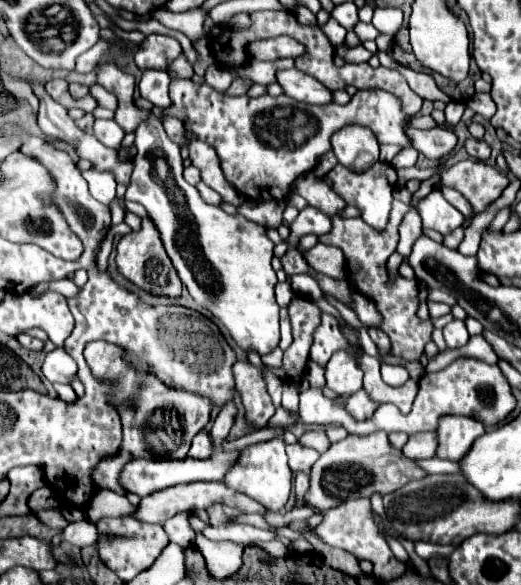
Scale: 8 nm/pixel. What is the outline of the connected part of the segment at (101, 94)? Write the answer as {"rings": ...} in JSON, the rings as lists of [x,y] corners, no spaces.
{"rings":[[[94,86],[92,90],[90,90],[90,94],[98,100],[98,104],[100,106],[104,106],[104,108],[116,108],[118,106],[118,102],[114,100],[114,96],[106,90],[106,88],[102,88],[102,86]]]}

